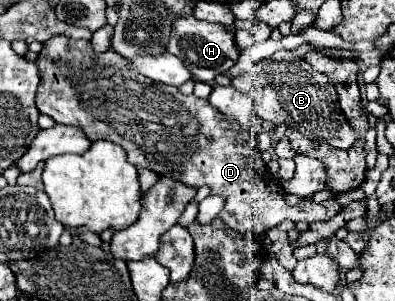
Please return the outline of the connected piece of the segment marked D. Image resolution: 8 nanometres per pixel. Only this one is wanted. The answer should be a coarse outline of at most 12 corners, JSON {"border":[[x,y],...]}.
{"border":[[55,36],[37,108],[127,160],[227,198],[257,236],[289,206],[253,138],[207,100]]}

